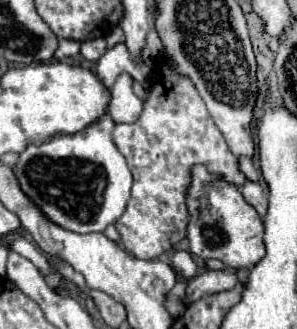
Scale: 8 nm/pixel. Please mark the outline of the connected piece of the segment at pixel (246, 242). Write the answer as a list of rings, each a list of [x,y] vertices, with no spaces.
[[[194,166],[192,184],[188,190],[188,242],[190,252],[198,258],[218,258],[228,268],[250,270],[266,254],[264,250],[264,226],[258,212],[242,198],[240,190],[218,176],[210,176],[204,166]]]

